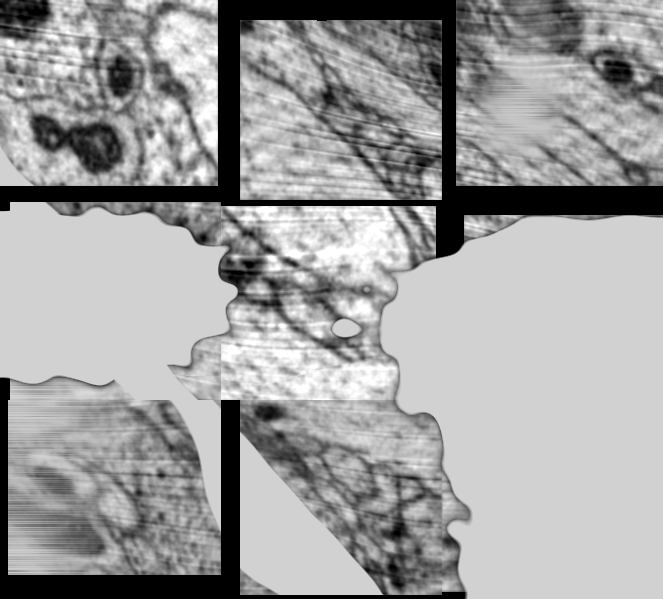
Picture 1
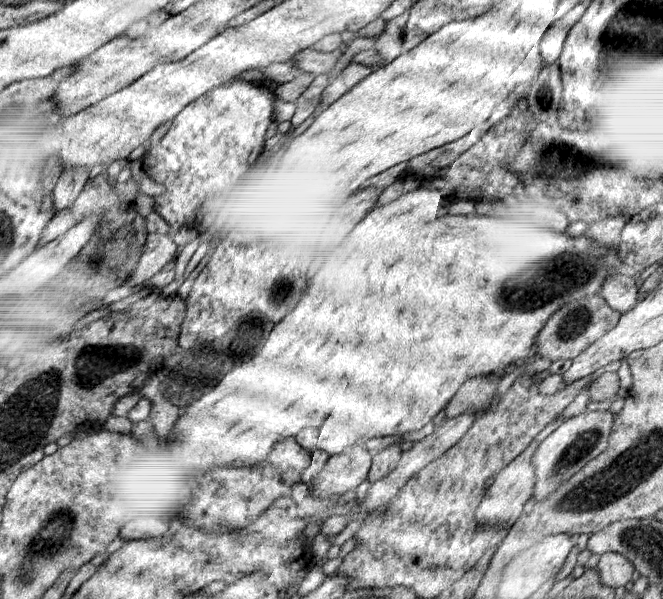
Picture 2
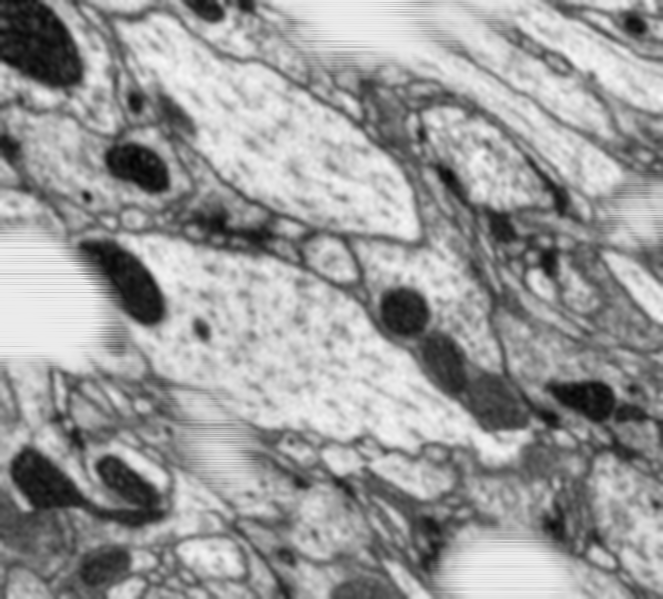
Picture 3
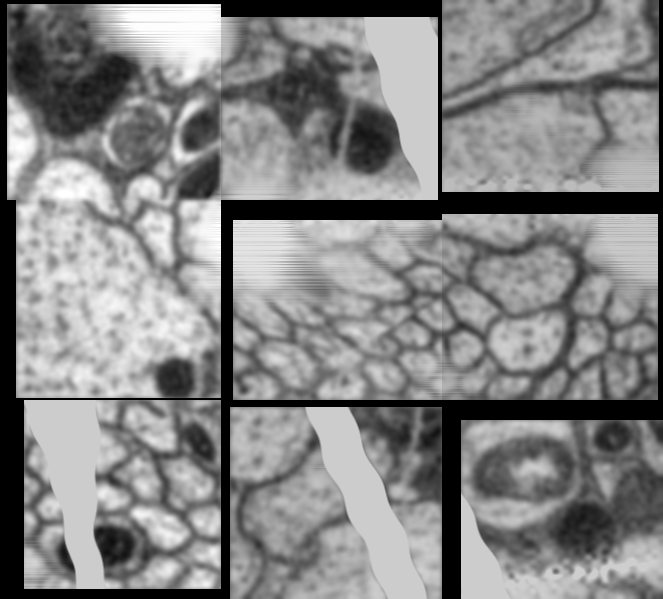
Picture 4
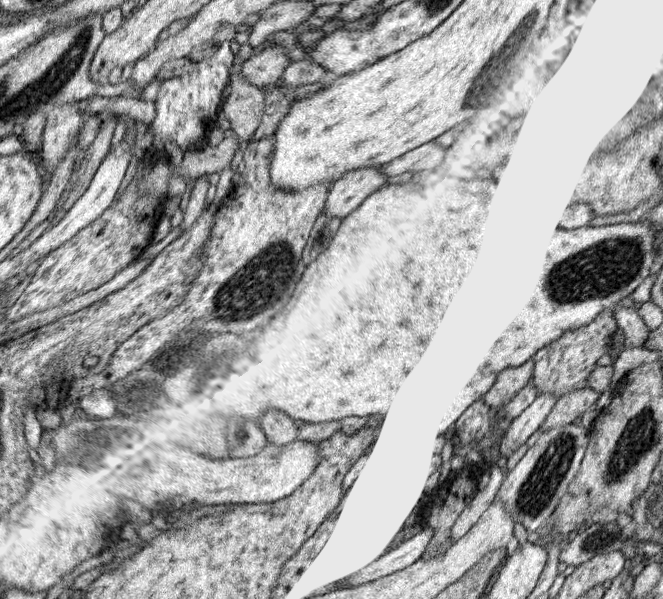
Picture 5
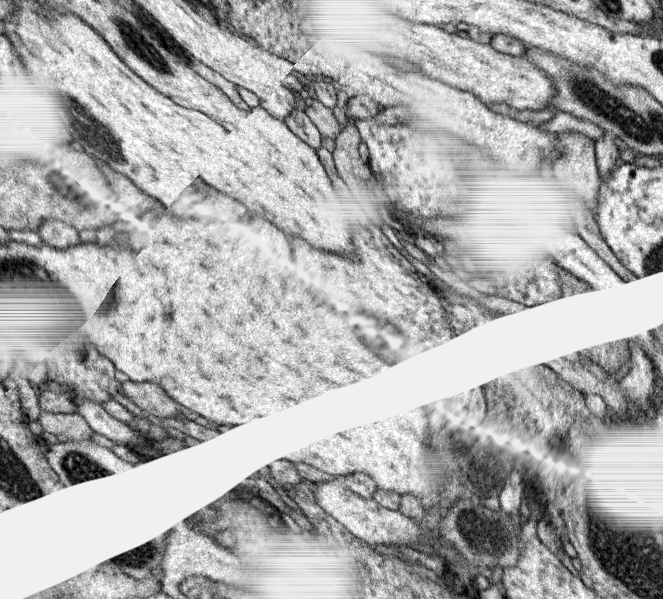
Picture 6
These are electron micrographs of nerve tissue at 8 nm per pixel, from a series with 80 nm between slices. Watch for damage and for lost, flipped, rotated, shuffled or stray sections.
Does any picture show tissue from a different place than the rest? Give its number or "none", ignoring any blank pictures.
4

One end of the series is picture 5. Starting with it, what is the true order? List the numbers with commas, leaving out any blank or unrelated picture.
5, 6, 3, 2, 1

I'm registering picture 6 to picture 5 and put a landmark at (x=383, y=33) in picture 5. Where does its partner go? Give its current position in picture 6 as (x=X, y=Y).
(x=229, y=112)

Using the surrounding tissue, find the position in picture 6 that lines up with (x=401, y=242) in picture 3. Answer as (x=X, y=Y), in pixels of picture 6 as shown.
(x=350, y=269)

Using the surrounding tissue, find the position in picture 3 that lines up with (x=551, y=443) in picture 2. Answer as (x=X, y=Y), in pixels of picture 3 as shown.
(x=136, y=461)

